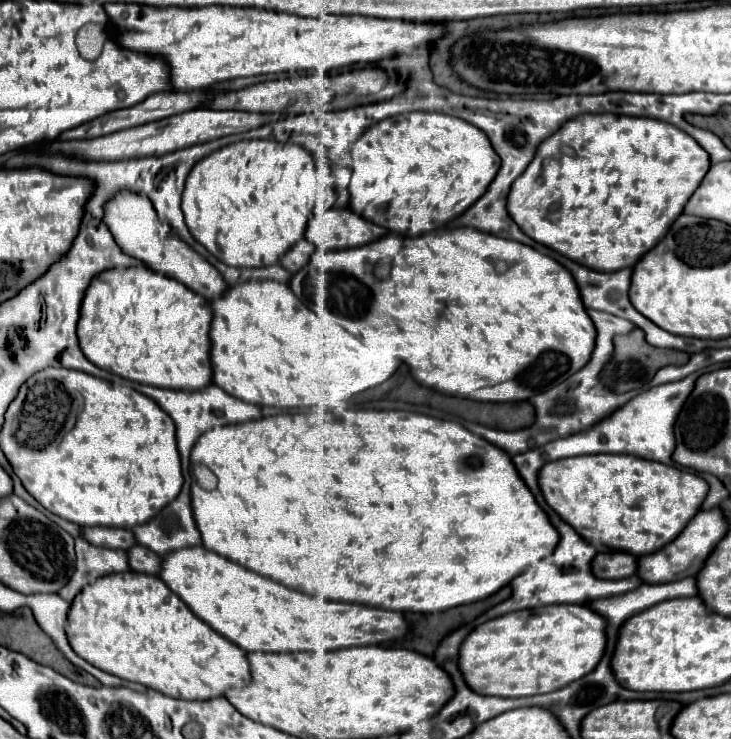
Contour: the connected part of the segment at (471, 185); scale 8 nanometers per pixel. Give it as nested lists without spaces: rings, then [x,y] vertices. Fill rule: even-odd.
[[[409,112],[371,126],[351,148],[353,176],[349,208],[403,236],[421,236],[445,226],[483,196],[499,172],[501,158],[489,138],[461,118]],[[385,204],[383,212],[377,208]]]

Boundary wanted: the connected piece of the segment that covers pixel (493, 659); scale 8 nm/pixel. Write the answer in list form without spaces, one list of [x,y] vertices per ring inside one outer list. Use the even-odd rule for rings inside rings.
[[[581,604],[521,610],[489,620],[461,644],[459,668],[477,694],[533,696],[559,690],[601,662],[607,648],[607,622]]]

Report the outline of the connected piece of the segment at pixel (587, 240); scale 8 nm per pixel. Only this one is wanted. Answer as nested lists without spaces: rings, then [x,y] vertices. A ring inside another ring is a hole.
[[[581,114],[549,136],[527,168],[523,178],[513,182],[507,198],[507,210],[519,228],[535,242],[573,262],[583,262],[583,266],[599,272],[615,272],[633,268],[647,250],[657,246],[671,222],[683,212],[693,190],[703,182],[711,158],[689,134],[667,122],[617,114]]]

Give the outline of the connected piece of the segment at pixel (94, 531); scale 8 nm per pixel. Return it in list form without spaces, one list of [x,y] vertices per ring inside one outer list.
[[[99,526],[83,528],[83,538],[93,546],[115,548],[115,550],[129,550],[131,546],[137,544],[135,534],[123,528],[99,528]]]

